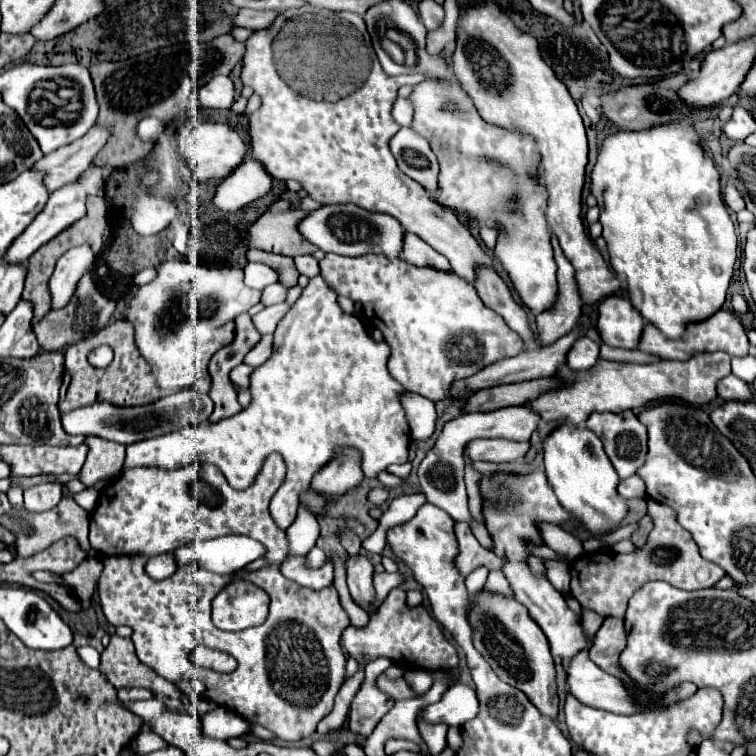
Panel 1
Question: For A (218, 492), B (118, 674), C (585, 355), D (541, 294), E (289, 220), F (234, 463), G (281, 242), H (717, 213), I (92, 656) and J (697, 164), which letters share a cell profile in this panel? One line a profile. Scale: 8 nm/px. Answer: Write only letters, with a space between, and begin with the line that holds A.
A
B
C
D
E G
F
H J
I

